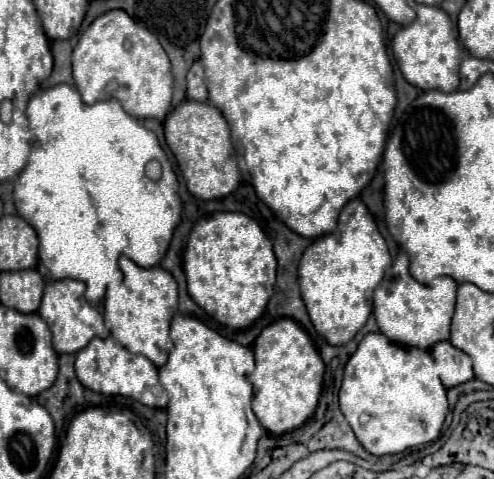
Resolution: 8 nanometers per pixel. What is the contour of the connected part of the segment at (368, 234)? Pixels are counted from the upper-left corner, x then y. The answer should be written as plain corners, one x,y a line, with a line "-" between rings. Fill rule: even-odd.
351,199
341,215
337,229
313,241
299,261
301,295
315,331
329,345
345,345
367,323
373,311
373,291
391,267
391,255
373,217
361,199

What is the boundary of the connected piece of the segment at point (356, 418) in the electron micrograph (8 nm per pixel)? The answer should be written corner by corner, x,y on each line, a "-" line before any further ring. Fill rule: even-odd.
367,333
363,337
357,351
345,365
345,377
341,385
341,413
345,415
359,443
371,455
395,455
411,447
435,441
441,433
447,411
447,391
435,373
435,363
429,351
417,347
401,347
389,341
383,333

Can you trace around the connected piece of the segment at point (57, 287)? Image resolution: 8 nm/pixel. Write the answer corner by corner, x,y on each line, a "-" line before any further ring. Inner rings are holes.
63,279
63,281
49,281
45,287
45,295
39,307
41,319
49,323
49,329
53,333
53,349
57,353
77,353
81,351
93,337
107,339
109,329
105,327
105,307
102,312
97,311
85,297
85,283
75,279

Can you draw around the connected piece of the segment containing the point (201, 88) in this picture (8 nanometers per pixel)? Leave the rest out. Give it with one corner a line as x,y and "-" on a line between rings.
195,61
187,73
187,99
193,101
207,101
207,87
205,87
205,73
201,61

